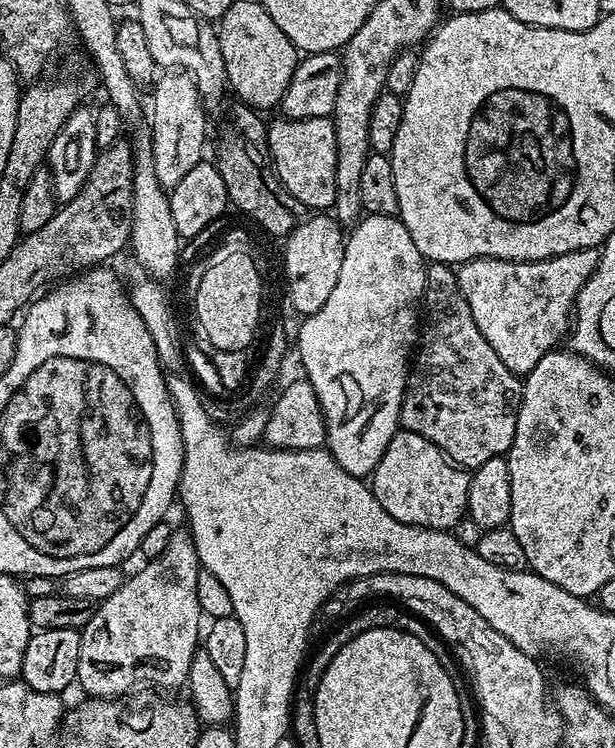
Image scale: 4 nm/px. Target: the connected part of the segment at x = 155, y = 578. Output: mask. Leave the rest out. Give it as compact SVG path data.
M173 531L170 542L166 542L166 550L141 565L133 576L129 575L122 586L118 586L118 590L114 590L114 594L110 594L110 598L96 605L93 617L79 629L81 645L75 683L81 684L89 697L124 698L139 684L181 689L187 685L191 659L202 640L202 613L198 606L198 574L202 565L191 532Z

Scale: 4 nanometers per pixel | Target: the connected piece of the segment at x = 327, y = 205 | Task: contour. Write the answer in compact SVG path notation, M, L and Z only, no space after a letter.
M327 116L301 120L279 119L268 124L268 154L272 158L279 187L285 193L288 191L298 203L312 208L308 210L331 209L336 200L334 170L338 166L338 142L331 119Z

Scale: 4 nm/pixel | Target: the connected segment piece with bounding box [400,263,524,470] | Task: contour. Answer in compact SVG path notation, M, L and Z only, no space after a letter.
M429 263L422 327L408 385L404 387L400 428L422 434L422 438L441 448L452 463L474 470L482 462L490 462L490 458L504 456L510 450L523 393L521 377L506 370L506 362L482 338L470 306L462 298L455 271L447 264Z

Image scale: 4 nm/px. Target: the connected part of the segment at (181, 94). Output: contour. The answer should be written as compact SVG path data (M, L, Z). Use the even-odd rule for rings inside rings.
M172 72L165 76L168 77L159 79L153 87L155 90L152 108L150 104L150 127L155 174L163 187L171 190L191 167L201 163L203 159L208 114L196 83L190 76L181 72Z

